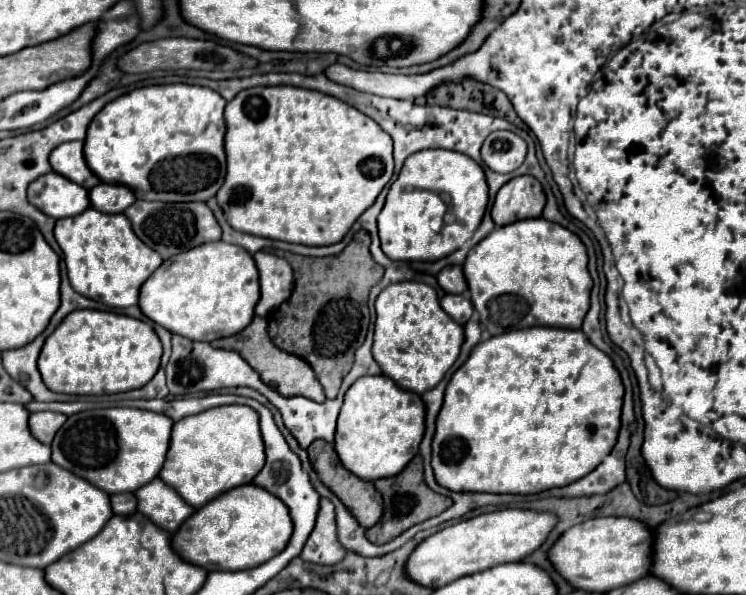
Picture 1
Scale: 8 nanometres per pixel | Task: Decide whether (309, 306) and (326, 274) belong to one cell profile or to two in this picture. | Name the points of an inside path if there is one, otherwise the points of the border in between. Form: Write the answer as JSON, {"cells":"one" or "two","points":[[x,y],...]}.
{"cells":"one","points":[[330,293]]}

